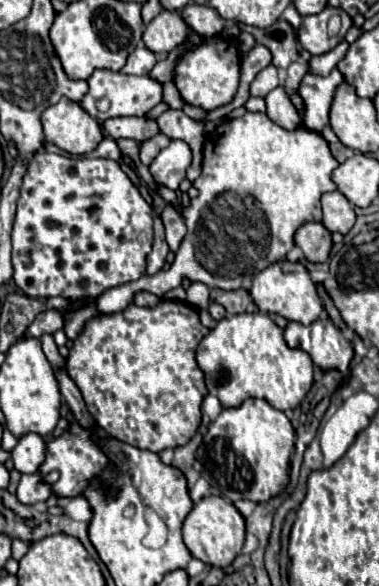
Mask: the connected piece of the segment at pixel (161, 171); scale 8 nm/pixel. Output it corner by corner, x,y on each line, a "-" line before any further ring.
171,140
167,148
163,148
149,166
155,182
165,184
171,190
179,188
179,182
185,178
185,170
191,164
191,148
183,140

